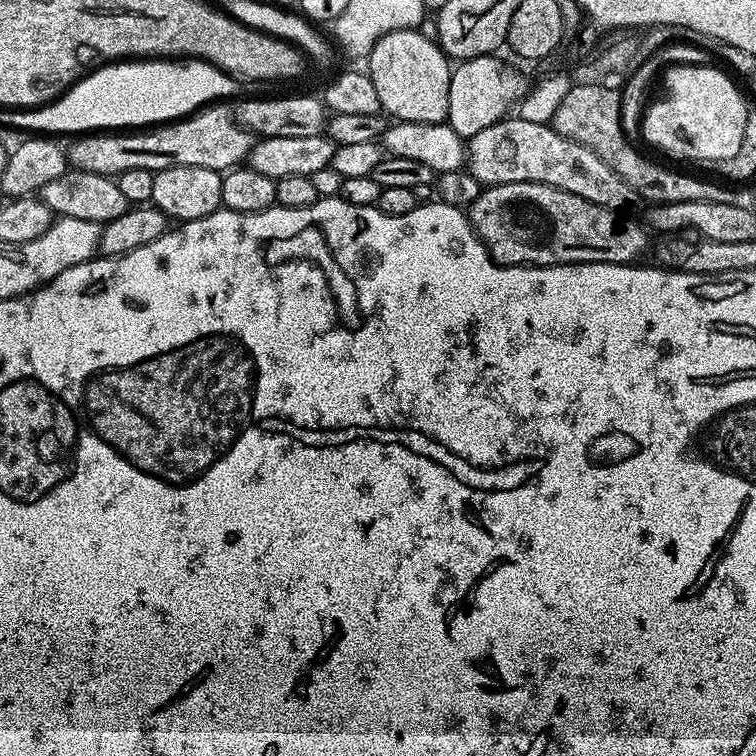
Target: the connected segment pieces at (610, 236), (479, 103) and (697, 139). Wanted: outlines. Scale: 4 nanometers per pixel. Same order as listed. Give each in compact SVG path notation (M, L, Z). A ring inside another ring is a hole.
M510 182L509 184L493 184L485 187L480 193L480 197L467 209L468 220L472 223L472 229L475 230L477 238L484 243L486 250L492 256L495 264L507 264L509 266L547 266L550 264L630 264L639 261L639 256L644 251L649 251L650 240L648 244L648 236L650 232L643 223L640 224L636 220L627 220L627 215L621 214L619 211L603 208L594 202L586 202L586 198L578 198L578 194L570 194L566 190L558 190L554 186L546 186L538 182Z
M492 54L470 58L459 61L452 69L446 122L460 136L470 138L478 134L478 130L486 130L486 126L505 119L509 115L508 107L519 104L530 88L530 81L522 73L512 68L504 72L503 64L496 58Z
M707 63L677 64L663 69L660 93L649 102L640 120L641 134L658 151L680 160L713 162L731 158L738 151L750 105L740 93L741 85L723 67L708 67Z

